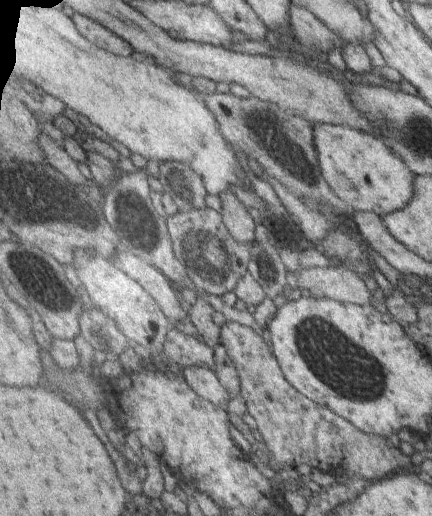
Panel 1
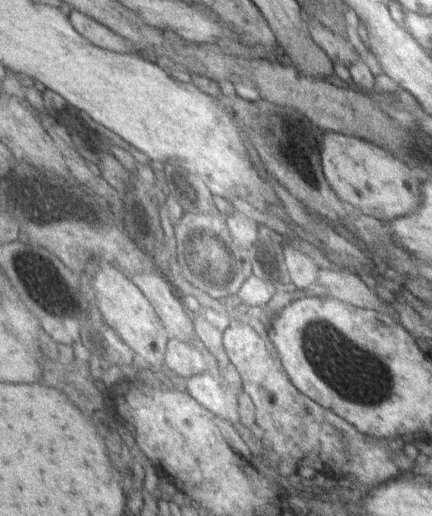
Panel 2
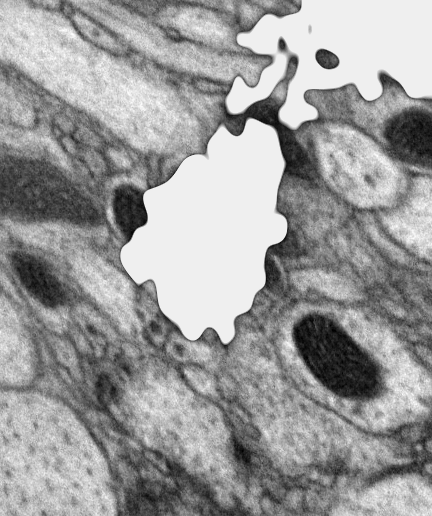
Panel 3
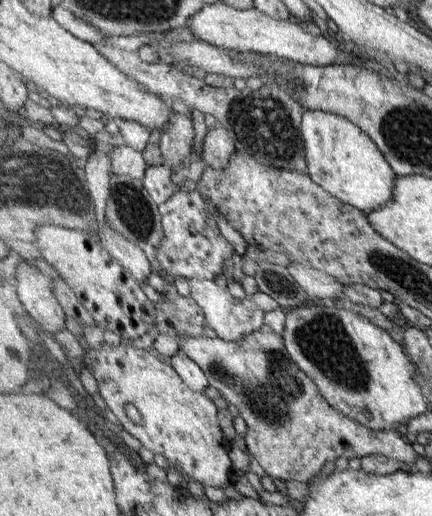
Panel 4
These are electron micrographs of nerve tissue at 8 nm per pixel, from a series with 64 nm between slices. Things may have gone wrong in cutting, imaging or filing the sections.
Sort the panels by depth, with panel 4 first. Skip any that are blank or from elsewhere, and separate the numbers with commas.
4, 3, 1, 2

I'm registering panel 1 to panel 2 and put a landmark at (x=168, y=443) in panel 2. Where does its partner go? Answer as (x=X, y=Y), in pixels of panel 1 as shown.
(x=169, y=435)

